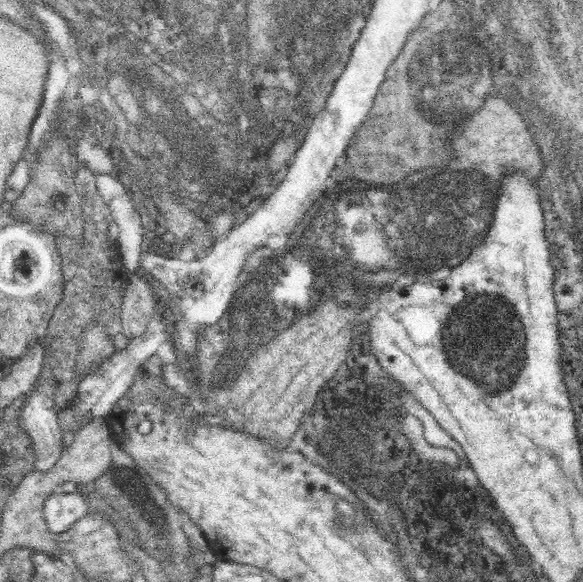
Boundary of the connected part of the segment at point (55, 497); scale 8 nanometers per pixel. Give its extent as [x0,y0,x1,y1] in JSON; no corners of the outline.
[43,490,89,536]

